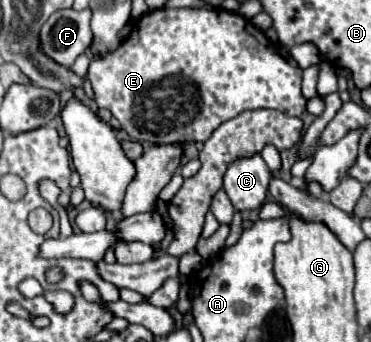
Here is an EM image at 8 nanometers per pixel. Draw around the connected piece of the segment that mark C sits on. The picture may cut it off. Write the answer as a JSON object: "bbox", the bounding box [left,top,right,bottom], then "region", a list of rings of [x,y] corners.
{"bbox":[222,154,270,210],"region":[[[254,154],[236,158],[228,166],[222,188],[226,190],[236,210],[256,210],[264,204],[270,178],[270,168],[260,154]]]}

